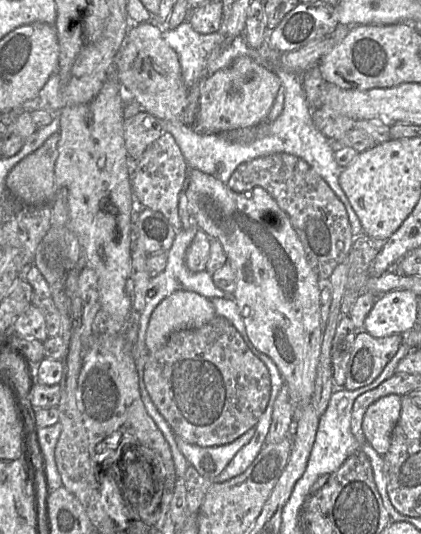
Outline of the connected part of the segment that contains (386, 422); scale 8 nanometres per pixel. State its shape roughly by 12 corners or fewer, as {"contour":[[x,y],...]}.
{"contour":[[381,397],[365,412],[363,433],[381,456],[389,450],[401,398]]}

